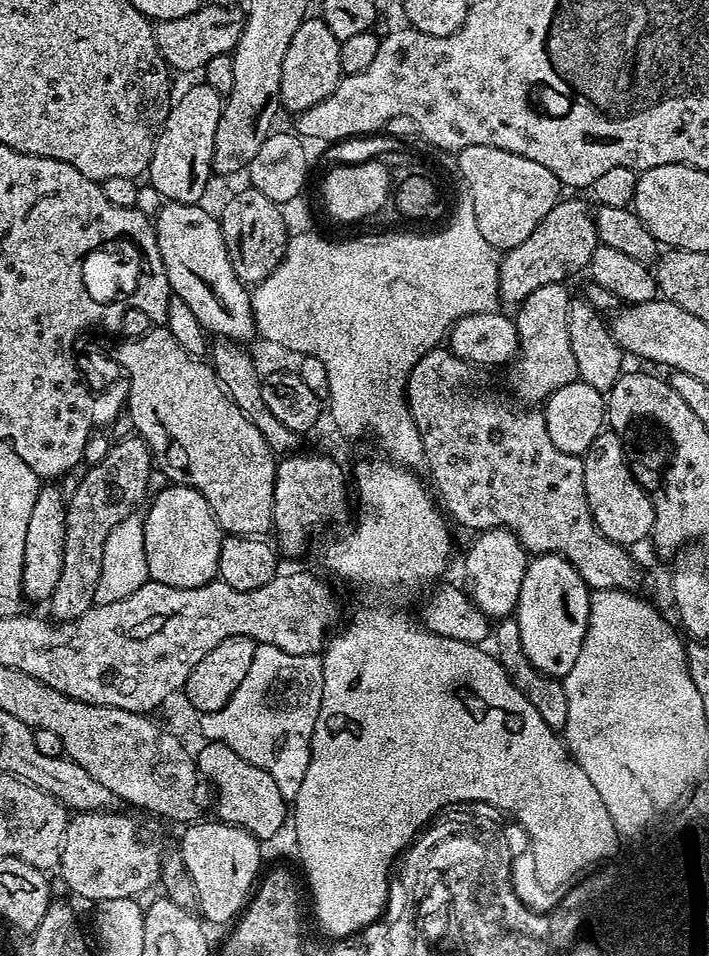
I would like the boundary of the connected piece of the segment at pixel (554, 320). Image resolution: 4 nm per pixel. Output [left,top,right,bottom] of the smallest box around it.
[510,283,578,403]

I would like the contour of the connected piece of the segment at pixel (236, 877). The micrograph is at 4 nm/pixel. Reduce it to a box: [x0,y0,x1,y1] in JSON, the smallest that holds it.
[178,822,262,925]

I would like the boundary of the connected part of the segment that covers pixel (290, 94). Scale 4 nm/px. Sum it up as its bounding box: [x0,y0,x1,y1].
[280,18,342,114]

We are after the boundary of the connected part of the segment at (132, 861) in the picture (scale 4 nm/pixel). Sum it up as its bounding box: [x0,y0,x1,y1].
[58,812,162,902]

